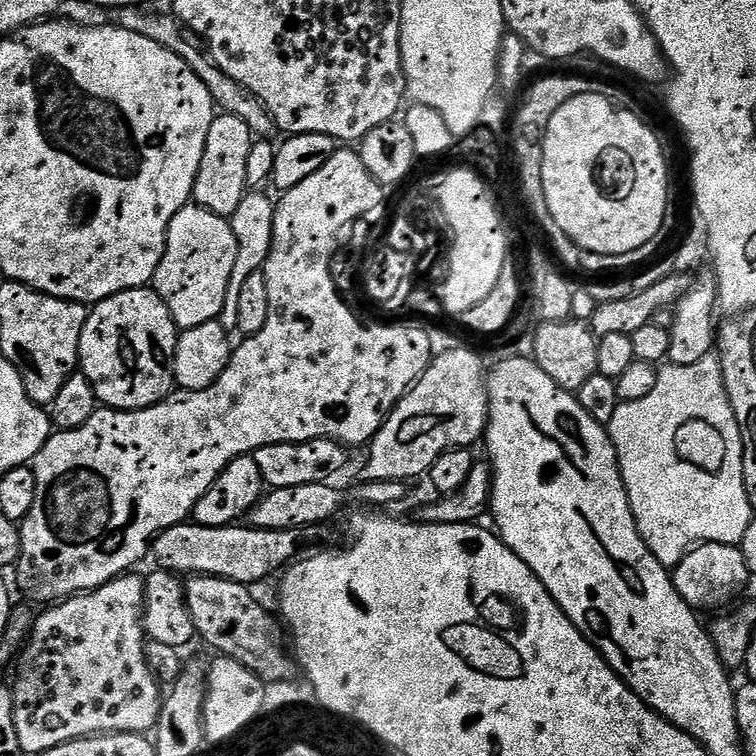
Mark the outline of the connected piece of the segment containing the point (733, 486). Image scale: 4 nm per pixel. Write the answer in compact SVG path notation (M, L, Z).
M719 355L702 358L694 366L665 363L652 393L642 398L642 402L621 402L606 427L616 447L618 466L638 530L664 568L675 569L697 544L739 545L746 526L754 519L754 506L744 481L744 439L734 406L730 406Z

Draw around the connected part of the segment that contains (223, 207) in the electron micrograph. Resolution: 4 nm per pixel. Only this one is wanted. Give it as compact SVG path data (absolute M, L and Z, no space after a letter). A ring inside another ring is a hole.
M227 114L217 115L210 126L210 134L206 134L206 150L202 154L202 166L198 170L196 185L192 191L192 200L200 207L214 214L228 218L234 210L238 210L238 202L242 202L248 188L246 182L246 161L250 159L250 150L254 143L254 133L242 118L234 118Z

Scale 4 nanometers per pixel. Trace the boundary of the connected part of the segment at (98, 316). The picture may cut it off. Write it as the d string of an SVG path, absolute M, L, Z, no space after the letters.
M145 286L114 294L101 300L89 311L88 321L80 339L79 371L92 383L96 399L101 405L121 410L149 408L171 396L176 384L174 358L178 329L172 312L155 290Z

